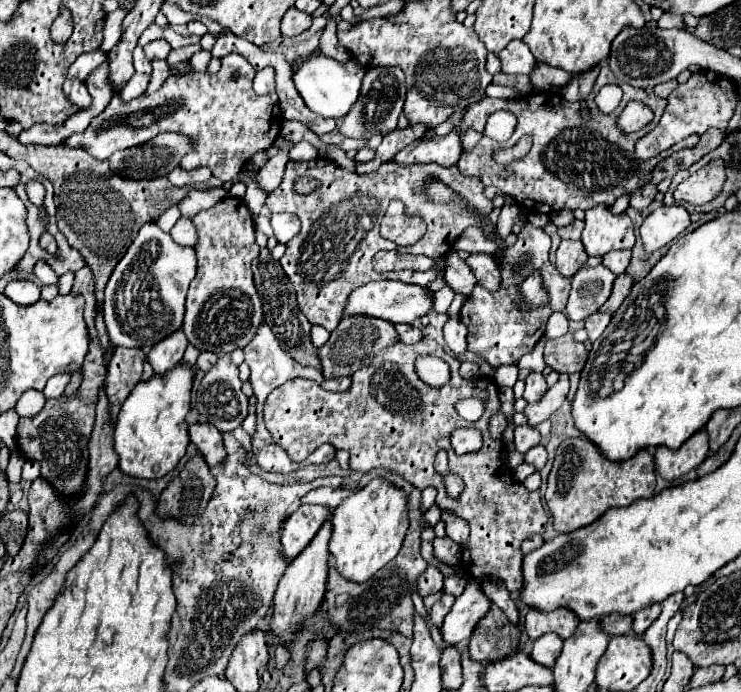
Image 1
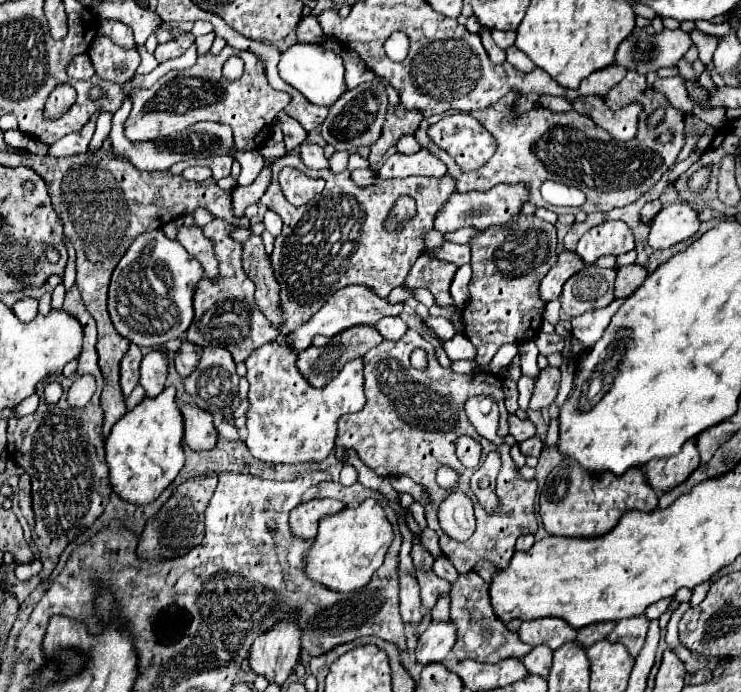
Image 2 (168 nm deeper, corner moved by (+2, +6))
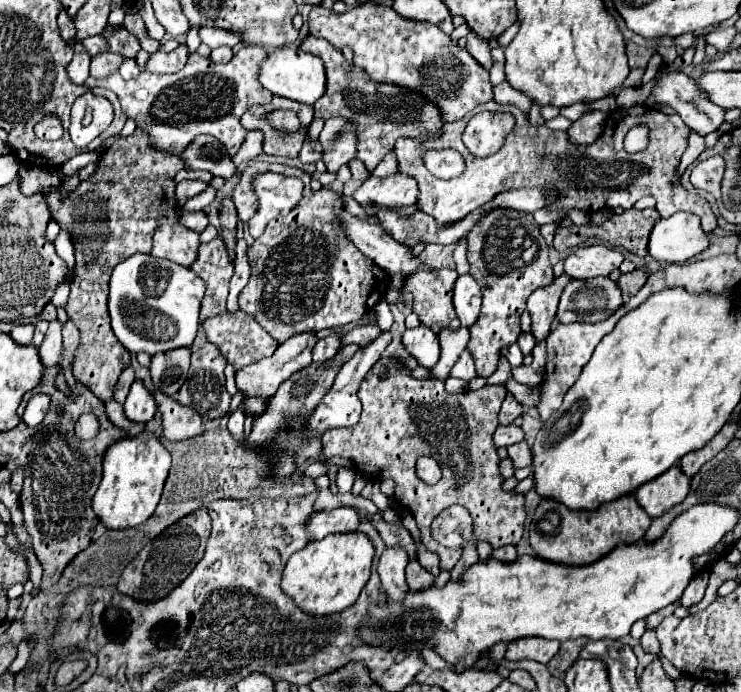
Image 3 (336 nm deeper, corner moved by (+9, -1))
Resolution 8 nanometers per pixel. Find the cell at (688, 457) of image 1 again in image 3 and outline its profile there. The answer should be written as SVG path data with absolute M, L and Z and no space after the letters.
M674 466L662 476L642 484L634 492L634 498L638 500L640 506L644 506L644 512L648 512L652 518L658 518L672 506L680 504L686 498L688 490L690 490L688 476L684 476L680 468Z

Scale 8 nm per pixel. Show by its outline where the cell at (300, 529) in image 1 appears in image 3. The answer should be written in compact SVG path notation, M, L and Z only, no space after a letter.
M336 508L328 512L316 512L308 526L308 538L310 540L322 540L330 534L346 534L346 532L356 532L360 526L360 516L354 508Z

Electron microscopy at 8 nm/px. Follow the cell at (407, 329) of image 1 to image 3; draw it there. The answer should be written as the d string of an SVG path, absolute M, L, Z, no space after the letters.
M366 324L366 326L356 326L348 334L344 334L342 344L356 344L356 346L366 346L370 344L376 336L380 334L380 328L376 324Z

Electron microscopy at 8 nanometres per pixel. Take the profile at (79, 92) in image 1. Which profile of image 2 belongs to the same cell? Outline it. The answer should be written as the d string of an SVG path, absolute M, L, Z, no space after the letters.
M87 53L77 55L77 57L69 63L69 67L67 67L67 75L69 75L71 79L77 79L77 81L87 81L87 79L91 79L91 77L95 75L95 69L93 69L93 65L91 65L89 55L87 55Z

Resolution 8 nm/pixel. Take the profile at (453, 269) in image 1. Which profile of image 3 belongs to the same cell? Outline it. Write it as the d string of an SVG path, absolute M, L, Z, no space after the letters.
M470 274L460 276L454 286L454 308L464 328L470 328L478 320L480 306L482 306L482 292L478 282Z

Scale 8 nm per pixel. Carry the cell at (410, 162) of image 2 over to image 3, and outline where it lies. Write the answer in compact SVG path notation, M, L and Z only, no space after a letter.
M392 174L388 178L370 176L352 196L364 208L366 216L376 216L378 208L404 208L416 202L416 184L404 174Z

